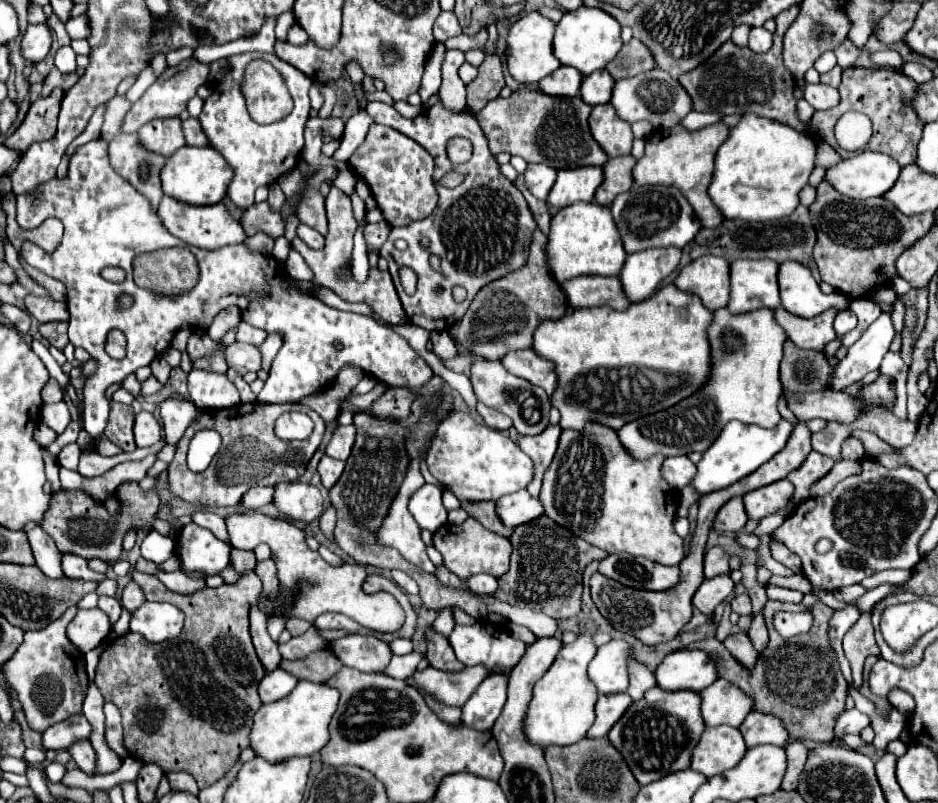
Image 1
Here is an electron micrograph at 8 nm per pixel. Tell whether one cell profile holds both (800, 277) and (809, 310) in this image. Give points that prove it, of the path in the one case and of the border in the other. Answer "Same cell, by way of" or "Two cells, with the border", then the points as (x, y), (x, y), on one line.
Same cell, by way of (799, 294)

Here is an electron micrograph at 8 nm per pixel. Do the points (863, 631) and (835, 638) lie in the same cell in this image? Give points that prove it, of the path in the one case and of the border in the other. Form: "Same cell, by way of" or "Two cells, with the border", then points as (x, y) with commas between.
Two cells, with the border (851, 682), (852, 672), (849, 661), (845, 656), (845, 650), (843, 650), (843, 636), (855, 625), (855, 622), (860, 618), (860, 614)

